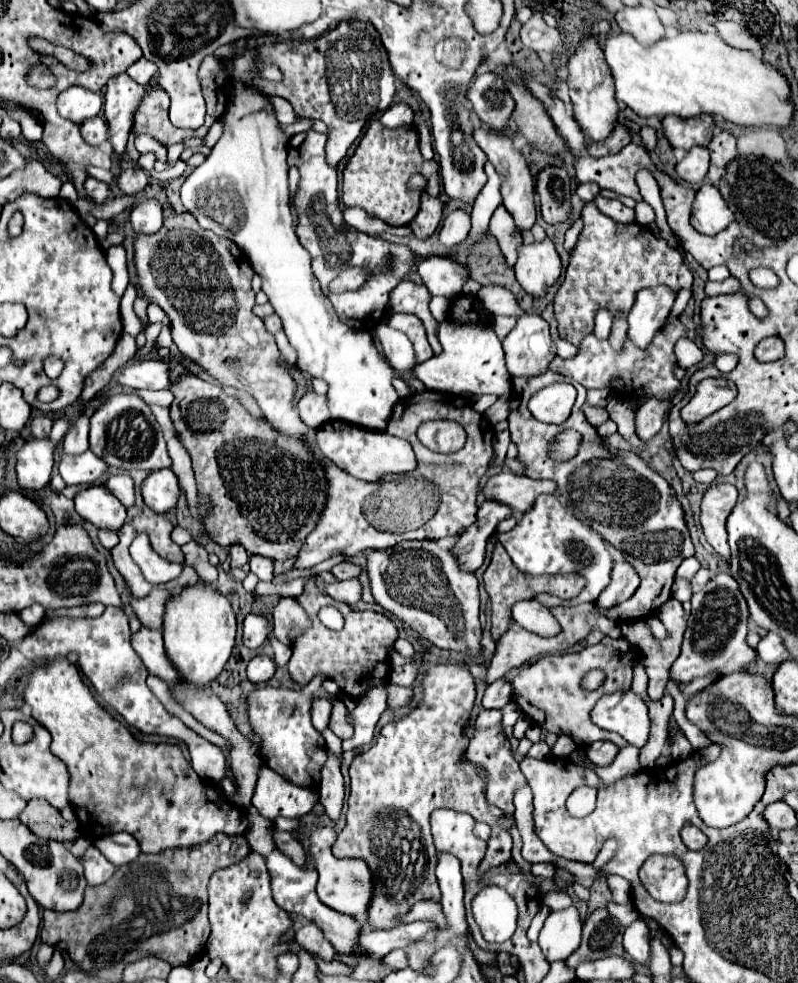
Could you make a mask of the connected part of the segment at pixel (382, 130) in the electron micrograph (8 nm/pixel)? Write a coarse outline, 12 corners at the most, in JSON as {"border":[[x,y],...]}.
{"border":[[371,121],[341,199],[387,225],[419,211],[413,175],[435,179],[415,125]]}

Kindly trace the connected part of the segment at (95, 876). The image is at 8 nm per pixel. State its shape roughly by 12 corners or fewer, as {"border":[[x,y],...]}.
{"border":[[95,845],[81,857],[89,885],[103,885],[115,873]]}

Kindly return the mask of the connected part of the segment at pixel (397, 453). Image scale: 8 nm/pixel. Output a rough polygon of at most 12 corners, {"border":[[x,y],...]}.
{"border":[[327,421],[325,457],[361,481],[417,467],[405,439]]}

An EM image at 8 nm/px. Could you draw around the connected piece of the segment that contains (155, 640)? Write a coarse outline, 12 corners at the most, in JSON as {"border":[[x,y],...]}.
{"border":[[141,627],[131,645],[149,673],[173,683],[163,633]]}

